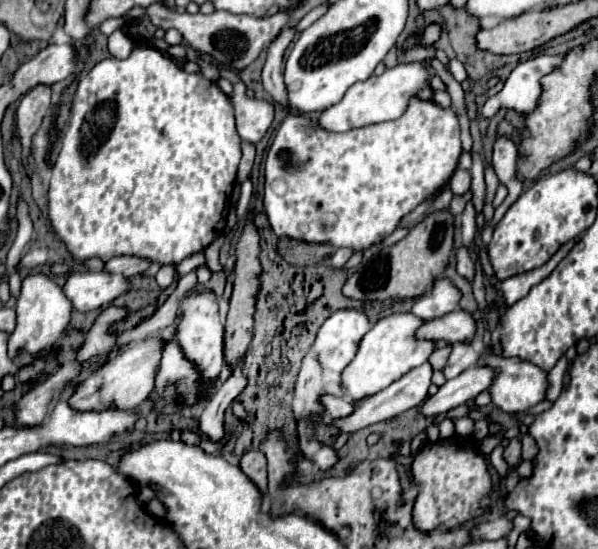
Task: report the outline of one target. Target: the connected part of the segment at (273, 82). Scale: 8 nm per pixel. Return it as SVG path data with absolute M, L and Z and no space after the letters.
M284 29L276 39L274 43L268 47L268 59L266 59L266 65L262 69L262 83L264 83L264 89L272 95L274 101L278 101L284 109L288 109L286 105L286 85L284 85L284 79L282 79L282 57L284 57L284 51L288 47L288 43L292 41L294 37L294 29Z

